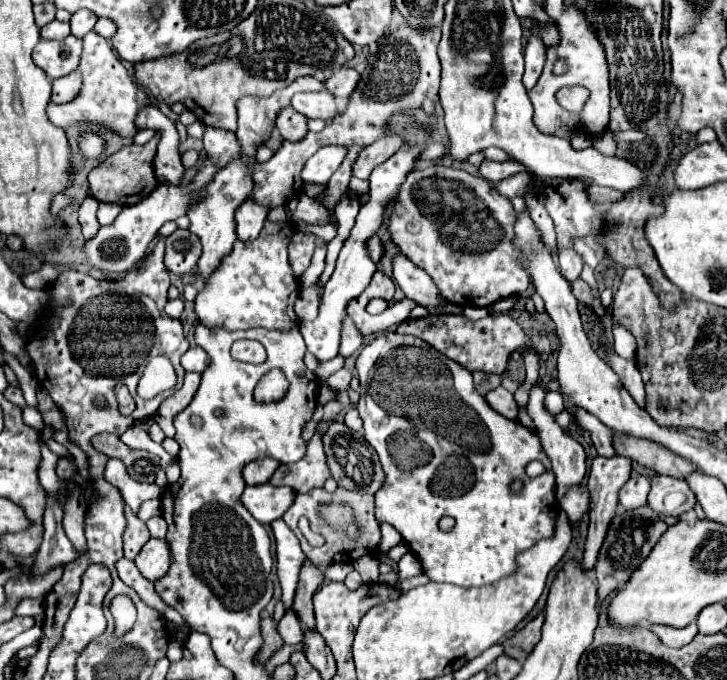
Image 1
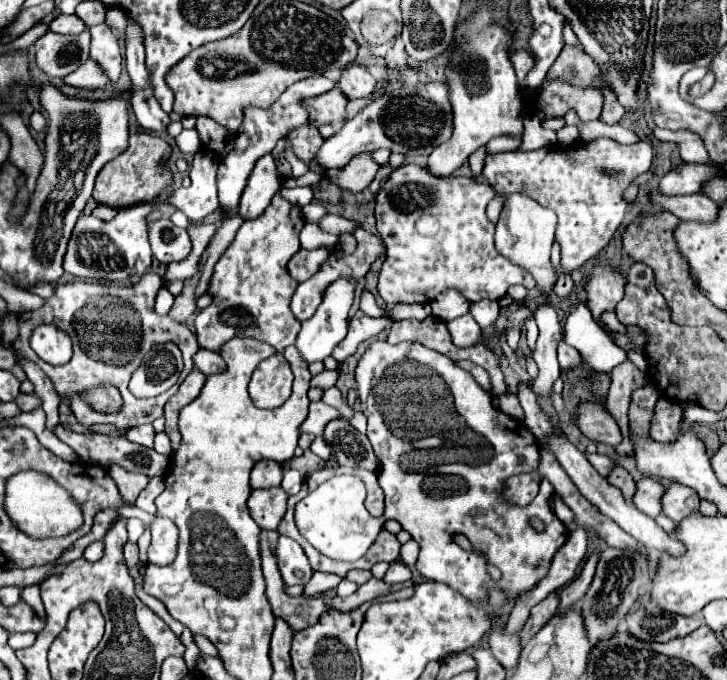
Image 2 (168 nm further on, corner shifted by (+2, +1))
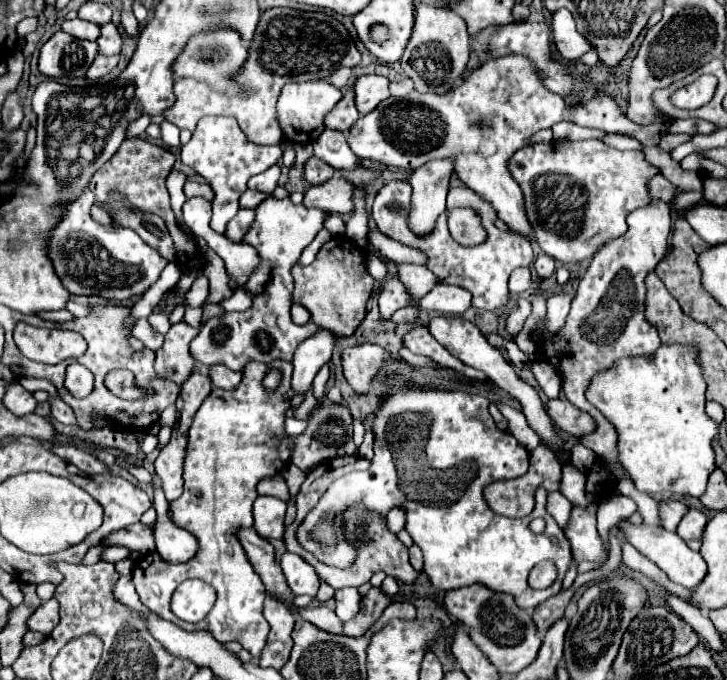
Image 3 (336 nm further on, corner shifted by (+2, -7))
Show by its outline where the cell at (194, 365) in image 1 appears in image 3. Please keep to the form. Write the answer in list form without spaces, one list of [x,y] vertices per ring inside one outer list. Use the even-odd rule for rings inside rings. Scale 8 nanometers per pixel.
[[[216,364],[216,366],[210,366],[210,378],[214,386],[224,390],[234,390],[242,380],[242,372],[234,372],[222,364]]]

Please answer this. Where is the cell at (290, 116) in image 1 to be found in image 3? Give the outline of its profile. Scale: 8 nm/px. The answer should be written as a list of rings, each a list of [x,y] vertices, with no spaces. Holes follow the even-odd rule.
[[[316,156],[310,158],[310,160],[306,162],[306,166],[304,166],[304,178],[306,178],[308,184],[312,184],[312,186],[318,186],[318,184],[328,182],[328,178],[332,178],[334,172],[336,172],[336,168],[332,168],[330,164],[318,160]]]

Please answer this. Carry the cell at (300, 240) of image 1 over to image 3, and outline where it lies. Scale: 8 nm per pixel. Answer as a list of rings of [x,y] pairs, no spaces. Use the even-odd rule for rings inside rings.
[[[332,236],[320,248],[316,260],[310,266],[294,266],[292,268],[292,278],[294,278],[292,300],[296,304],[302,304],[310,312],[312,322],[316,322],[320,328],[330,330],[336,336],[352,336],[354,330],[360,326],[360,322],[366,316],[366,302],[374,288],[374,278],[368,274],[366,262],[368,262],[368,254],[364,250],[358,250],[358,246],[354,246],[346,236]]]

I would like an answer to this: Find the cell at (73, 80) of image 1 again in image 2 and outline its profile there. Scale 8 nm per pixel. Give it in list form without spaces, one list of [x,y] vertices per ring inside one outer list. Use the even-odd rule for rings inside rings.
[[[88,60],[88,62],[84,62],[84,66],[74,70],[72,74],[68,74],[64,78],[64,82],[68,86],[82,88],[82,90],[98,90],[108,82],[108,78],[104,78],[102,70],[92,60]]]

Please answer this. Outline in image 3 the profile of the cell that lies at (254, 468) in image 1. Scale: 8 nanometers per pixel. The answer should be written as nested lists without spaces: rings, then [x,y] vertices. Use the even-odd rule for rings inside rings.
[[[282,474],[264,478],[264,480],[258,484],[258,494],[262,494],[262,496],[276,496],[276,498],[280,498],[280,500],[284,500],[284,502],[290,500],[290,492],[288,492],[286,480],[282,478]]]

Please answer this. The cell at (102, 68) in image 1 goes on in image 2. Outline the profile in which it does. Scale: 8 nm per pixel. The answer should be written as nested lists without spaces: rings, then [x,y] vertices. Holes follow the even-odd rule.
[[[98,24],[90,28],[90,34],[90,60],[94,60],[104,70],[108,82],[118,82],[122,70],[122,54],[114,32],[106,24]]]

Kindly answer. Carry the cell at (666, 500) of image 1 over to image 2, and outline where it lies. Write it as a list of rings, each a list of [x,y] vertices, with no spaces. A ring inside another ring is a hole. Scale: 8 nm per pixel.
[[[670,484],[662,498],[662,514],[672,518],[674,522],[680,522],[688,514],[696,512],[698,504],[700,504],[700,498],[692,488],[680,486],[680,484]]]

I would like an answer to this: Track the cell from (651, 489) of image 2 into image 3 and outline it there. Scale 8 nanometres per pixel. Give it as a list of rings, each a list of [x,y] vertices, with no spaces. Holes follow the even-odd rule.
[[[664,500],[664,502],[658,502],[658,510],[660,510],[660,520],[662,520],[664,528],[668,532],[676,532],[680,518],[684,518],[684,514],[690,508],[686,504],[682,504],[680,500]]]

